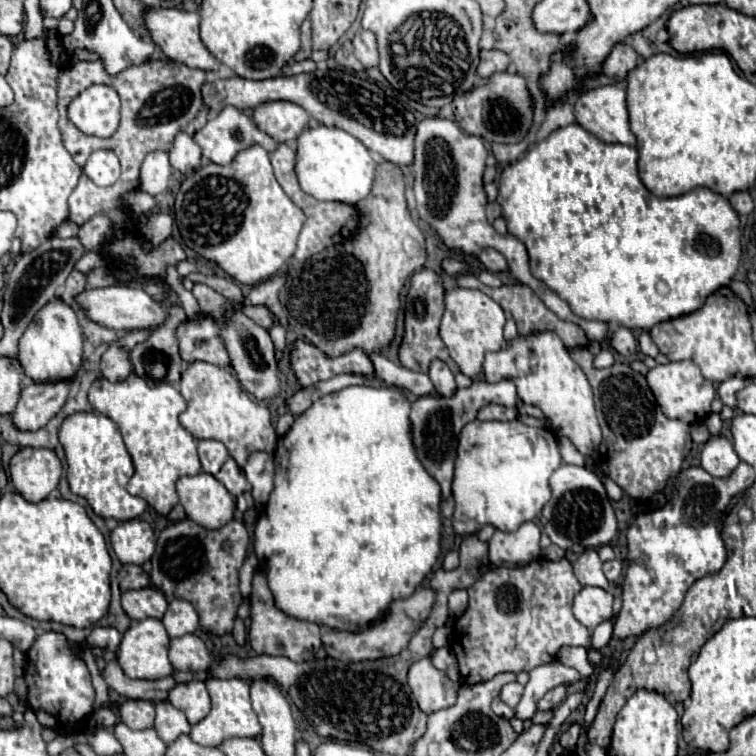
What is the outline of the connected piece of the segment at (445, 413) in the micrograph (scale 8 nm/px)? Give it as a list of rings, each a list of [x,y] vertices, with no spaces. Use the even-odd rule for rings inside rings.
[[[476,380],[468,388],[456,390],[456,394],[450,400],[444,400],[440,396],[424,396],[418,398],[412,404],[410,420],[412,420],[412,434],[414,434],[414,446],[418,452],[420,462],[426,466],[426,470],[440,482],[442,486],[442,498],[450,494],[452,486],[452,474],[454,474],[454,460],[456,460],[456,448],[454,440],[464,428],[464,424],[472,422],[478,414],[478,410],[486,404],[502,404],[506,408],[514,408],[518,402],[516,396],[516,386],[512,380],[500,380],[500,382],[486,382],[486,380]]]

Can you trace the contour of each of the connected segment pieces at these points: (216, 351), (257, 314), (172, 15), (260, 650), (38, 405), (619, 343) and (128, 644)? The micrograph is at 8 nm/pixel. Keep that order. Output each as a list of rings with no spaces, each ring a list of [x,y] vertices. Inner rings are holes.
[[[202,318],[198,324],[186,320],[178,326],[180,356],[186,362],[210,362],[216,366],[230,366],[226,348],[218,336],[218,324],[210,318]]]
[[[244,306],[244,312],[254,318],[254,322],[262,324],[266,330],[272,326],[272,316],[270,312],[266,312],[266,308],[250,308],[250,306]]]
[[[146,8],[144,10],[144,28],[152,42],[174,62],[182,62],[190,68],[218,70],[220,62],[208,52],[198,34],[198,12],[184,12],[176,8]]]
[[[256,570],[254,580],[252,580],[252,594],[250,594],[250,606],[252,606],[252,624],[250,624],[250,646],[256,654],[268,654],[268,656],[286,656],[294,662],[306,662],[312,660],[314,654],[320,650],[320,626],[308,620],[298,620],[282,612],[274,596],[268,588],[268,578],[264,570]]]
[[[72,380],[32,382],[22,390],[12,420],[20,430],[38,430],[64,406]]]
[[[616,328],[616,332],[612,334],[610,338],[610,346],[620,354],[620,356],[626,356],[630,358],[634,352],[636,352],[636,338],[634,334],[628,330],[628,328]]]
[[[146,618],[140,622],[132,622],[132,626],[124,632],[120,648],[118,648],[118,662],[126,676],[130,678],[142,678],[142,680],[160,680],[172,676],[174,668],[168,660],[170,650],[170,638],[166,634],[166,628],[160,620]]]

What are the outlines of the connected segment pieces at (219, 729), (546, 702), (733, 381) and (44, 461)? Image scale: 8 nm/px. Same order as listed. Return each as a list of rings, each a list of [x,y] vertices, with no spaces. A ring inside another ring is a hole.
[[[210,678],[206,682],[210,698],[212,698],[212,710],[210,714],[200,720],[196,726],[192,726],[190,738],[202,746],[220,746],[224,740],[234,738],[234,736],[244,736],[244,738],[258,738],[262,734],[262,726],[258,722],[256,712],[252,710],[250,704],[250,694],[248,694],[248,684],[240,678],[230,678],[230,680],[220,680],[220,678]]]
[[[554,688],[554,690],[550,690],[540,702],[538,702],[538,710],[552,710],[552,708],[556,708],[562,700],[564,700],[564,696],[566,696],[566,688]]]
[[[728,378],[728,380],[724,380],[722,384],[720,384],[720,388],[718,388],[718,394],[720,394],[720,398],[722,398],[722,402],[726,404],[726,406],[730,406],[732,410],[736,410],[738,408],[738,398],[736,398],[736,394],[744,388],[744,378]]]
[[[22,448],[10,462],[10,480],[28,502],[44,500],[58,488],[62,464],[52,450]]]

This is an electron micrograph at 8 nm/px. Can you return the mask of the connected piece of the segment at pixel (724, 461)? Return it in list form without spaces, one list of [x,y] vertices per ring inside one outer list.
[[[712,436],[702,450],[702,468],[714,478],[728,478],[740,464],[732,444],[724,436]]]

